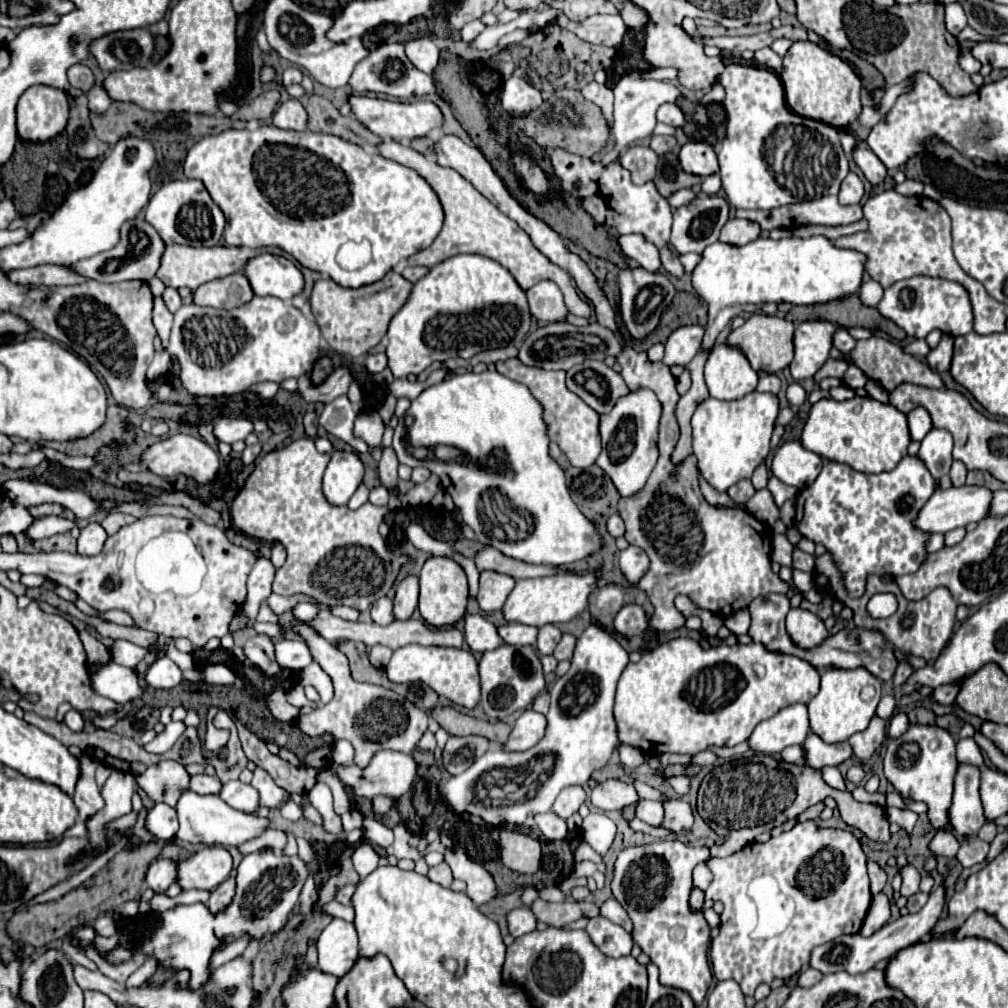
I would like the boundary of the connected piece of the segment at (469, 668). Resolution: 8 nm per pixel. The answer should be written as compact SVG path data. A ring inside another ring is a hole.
M405 645L393 651L389 665L385 667L389 679L393 683L411 683L423 681L439 695L447 697L455 705L463 705L473 709L479 703L479 673L477 661L469 649L453 649L453 647L423 647L423 645Z

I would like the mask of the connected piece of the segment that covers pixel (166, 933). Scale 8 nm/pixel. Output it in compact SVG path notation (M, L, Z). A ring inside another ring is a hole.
M193 903L193 905L175 905L167 911L151 911L149 917L153 917L153 925L151 927L137 925L141 937L139 937L139 941L135 943L133 949L117 945L115 949L111 949L107 953L105 959L113 965L119 965L123 961L127 961L127 959L119 957L119 951L131 951L131 959L133 959L135 951L143 951L147 957L153 957L159 963L159 967L163 967L163 969L169 969L169 971L187 969L191 973L191 977L187 981L189 991L203 987L211 977L211 957L213 957L213 953L227 945L227 941L217 939L217 935L213 933L213 921L215 921L217 915L211 913L205 903Z

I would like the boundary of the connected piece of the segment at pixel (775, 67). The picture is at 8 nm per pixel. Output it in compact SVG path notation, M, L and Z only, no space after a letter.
M769 47L757 49L757 51L755 51L755 61L757 61L761 67L765 67L765 69L769 69L769 71L773 71L773 73L779 73L779 71L783 69L781 57L779 57L775 51L771 51Z

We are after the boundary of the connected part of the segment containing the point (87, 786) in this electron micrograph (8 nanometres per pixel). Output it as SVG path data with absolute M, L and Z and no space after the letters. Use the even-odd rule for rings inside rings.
M81 755L79 757L79 765L81 765L81 773L75 785L75 793L73 793L73 801L79 809L79 817L87 819L89 815L93 815L95 811L99 811L103 807L103 797L99 793L99 787L95 783L95 767L97 767L97 759L91 755Z

